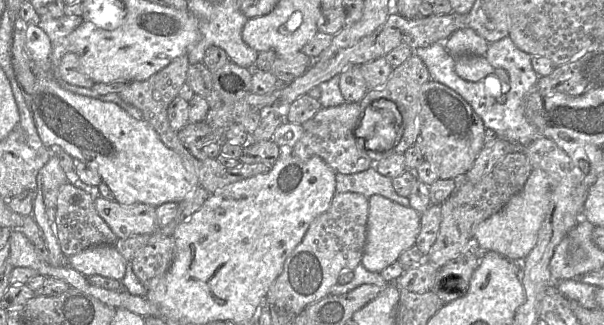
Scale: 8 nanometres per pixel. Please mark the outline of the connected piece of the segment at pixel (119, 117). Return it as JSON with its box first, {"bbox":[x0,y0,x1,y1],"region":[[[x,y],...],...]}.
{"bbox":[25,25,198,207],"region":[[[27,25],[25,42],[31,58],[31,70],[36,78],[30,110],[38,135],[46,147],[55,153],[64,151],[92,168],[113,192],[116,202],[122,205],[142,203],[157,207],[168,202],[180,203],[198,185],[196,176],[187,171],[181,157],[162,142],[147,121],[135,119],[115,103],[76,94],[59,85],[51,75],[52,47],[42,28]]]}

